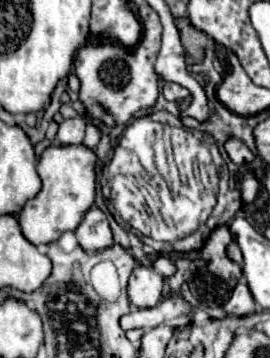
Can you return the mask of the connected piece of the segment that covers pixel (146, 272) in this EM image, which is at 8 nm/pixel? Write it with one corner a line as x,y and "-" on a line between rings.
158,258
152,266
136,266
128,280
128,300
138,308
154,308
162,300
164,276
174,274
174,264

